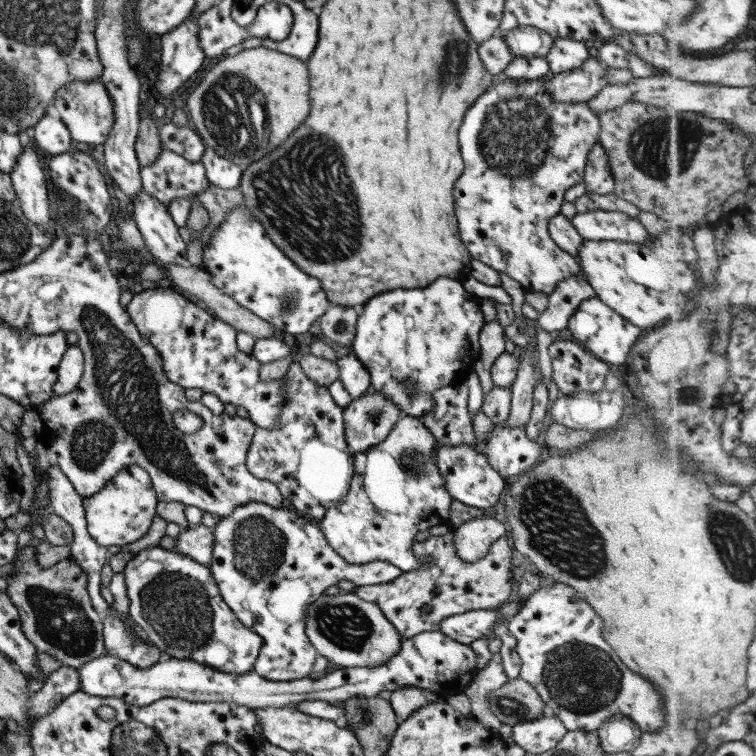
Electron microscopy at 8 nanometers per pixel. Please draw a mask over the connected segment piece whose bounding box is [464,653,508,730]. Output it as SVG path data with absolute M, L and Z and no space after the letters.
M491 653L491 658L485 668L475 670L475 675L464 694L470 700L470 716L476 719L485 730L497 730L501 721L488 709L488 692L503 686L507 675L502 667L499 653Z

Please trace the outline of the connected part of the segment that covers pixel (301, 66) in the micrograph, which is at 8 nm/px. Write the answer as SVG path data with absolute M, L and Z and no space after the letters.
M263 46L223 58L186 99L189 123L207 149L241 169L275 150L309 114L305 61Z

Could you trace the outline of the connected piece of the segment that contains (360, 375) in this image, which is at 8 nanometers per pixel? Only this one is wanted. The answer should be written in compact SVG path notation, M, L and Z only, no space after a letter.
M352 351L335 360L338 379L352 399L360 397L370 388L370 376L365 367L357 360Z

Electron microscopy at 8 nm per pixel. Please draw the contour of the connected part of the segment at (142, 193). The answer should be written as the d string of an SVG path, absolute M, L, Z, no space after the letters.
M140 190L134 198L131 198L131 206L134 225L144 240L146 250L154 256L155 260L172 265L177 262L177 258L186 256L186 244L179 237L177 226L165 206L145 190Z

